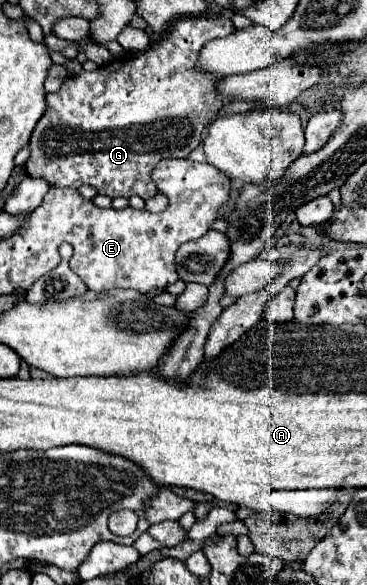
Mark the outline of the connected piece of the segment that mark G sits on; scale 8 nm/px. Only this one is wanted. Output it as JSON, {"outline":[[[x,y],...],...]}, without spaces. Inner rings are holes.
{"outline":[[[189,17],[189,19],[179,19],[171,31],[167,33],[167,37],[163,37],[159,43],[155,43],[151,49],[143,51],[143,53],[137,53],[133,57],[127,57],[127,59],[115,59],[111,63],[107,63],[105,67],[99,67],[95,71],[83,71],[81,75],[77,77],[67,77],[65,83],[61,85],[61,89],[57,93],[49,93],[47,95],[47,111],[45,115],[41,117],[41,121],[37,123],[33,135],[31,135],[31,141],[29,141],[29,159],[25,163],[25,171],[29,177],[43,177],[49,181],[49,185],[55,185],[55,187],[81,187],[81,185],[89,185],[93,187],[99,195],[109,195],[111,199],[115,197],[133,197],[133,195],[139,195],[141,199],[149,199],[153,197],[157,191],[157,185],[153,183],[151,179],[151,171],[155,169],[155,165],[161,161],[161,159],[173,159],[173,157],[187,157],[203,139],[203,129],[205,125],[211,121],[211,117],[223,107],[227,105],[229,101],[221,99],[215,95],[215,79],[211,79],[209,75],[203,75],[203,73],[197,73],[195,71],[195,65],[197,65],[197,55],[199,55],[199,49],[211,41],[211,39],[217,39],[217,37],[227,37],[233,33],[233,23],[231,19],[225,19],[225,17]]]}

